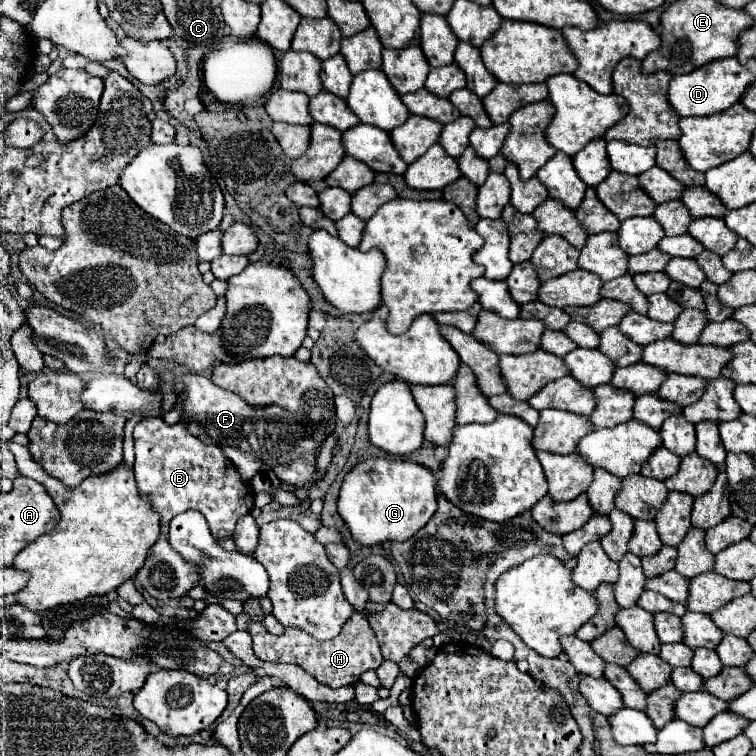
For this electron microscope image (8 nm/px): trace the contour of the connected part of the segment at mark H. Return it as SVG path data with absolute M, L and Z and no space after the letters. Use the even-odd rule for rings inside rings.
M249 598L243 603L243 608L244 612L252 618L247 631L252 635L254 653L260 661L302 665L302 669L308 671L322 685L328 685L334 689L344 687L344 685L354 685L354 683L358 683L358 677L364 671L370 671L370 669L376 671L384 661L384 657L380 653L378 639L368 623L368 619L362 613L354 613L346 621L346 625L342 625L342 633L338 637L328 639L328 641L318 641L318 639L310 637L308 633L304 633L302 629L286 629L284 635L268 633L261 623L264 614L261 611L258 598ZM300 659L302 659L302 663L298 663Z

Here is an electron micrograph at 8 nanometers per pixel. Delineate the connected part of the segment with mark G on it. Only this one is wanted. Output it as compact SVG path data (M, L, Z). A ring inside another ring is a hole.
M368 457L346 477L338 497L338 513L362 545L406 541L422 529L436 511L436 479L430 469L402 459Z

